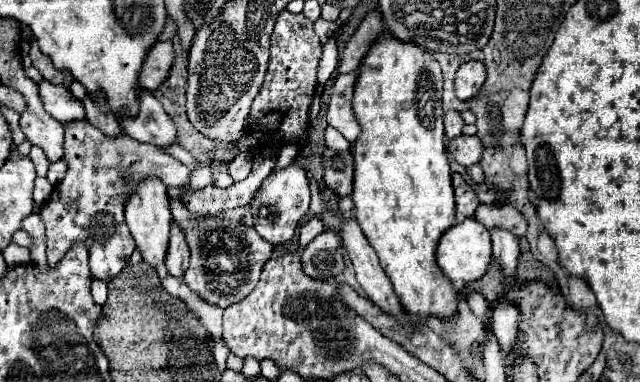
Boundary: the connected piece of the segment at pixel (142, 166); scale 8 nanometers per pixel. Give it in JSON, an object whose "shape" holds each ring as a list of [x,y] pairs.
{"shape":[[[89,121],[65,125],[63,149],[63,161],[69,167],[67,175],[39,211],[47,227],[47,263],[49,267],[55,267],[73,243],[83,241],[89,249],[91,275],[111,281],[129,263],[129,257],[135,251],[135,241],[123,219],[123,207],[133,187],[145,177],[157,177],[167,187],[183,187],[189,183],[191,169],[163,153],[159,147],[139,143],[123,133],[115,139],[107,139],[107,135],[99,133],[97,127],[91,127]]]}

